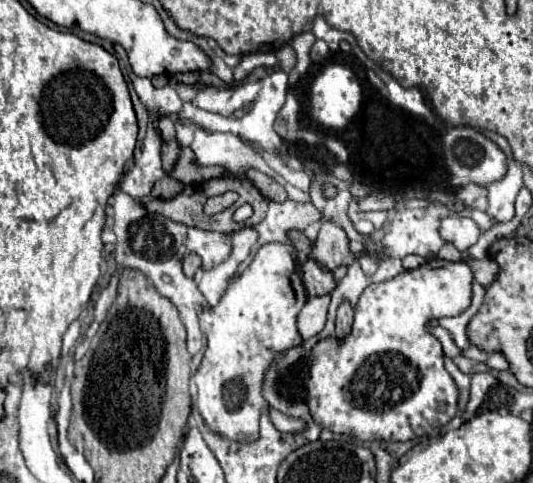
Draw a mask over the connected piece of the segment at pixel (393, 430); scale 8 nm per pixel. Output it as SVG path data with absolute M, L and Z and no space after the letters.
M431 259L431 261L423 263L421 267L417 267L417 269L401 273L399 277L395 277L391 281L369 285L363 291L363 295L359 297L359 303L355 307L355 321L353 321L351 335L345 341L337 341L335 337L323 339L313 349L313 363L309 367L309 373L303 379L305 399L309 403L309 411L311 411L313 421L317 425L321 425L323 429L329 429L333 433L343 433L343 435L355 437L359 441L377 441L377 439L379 441L409 441L409 439L415 439L415 437L425 437L433 429L447 425L457 415L457 397L459 397L459 391L457 391L457 385L455 385L453 377L447 373L447 369L443 365L443 349L441 349L439 339L429 333L429 321L431 319L439 319L439 317L461 315L471 305L471 297L473 297L471 285L473 285L473 271L471 271L471 267L465 261L451 263L451 261L443 261L443 259Z

